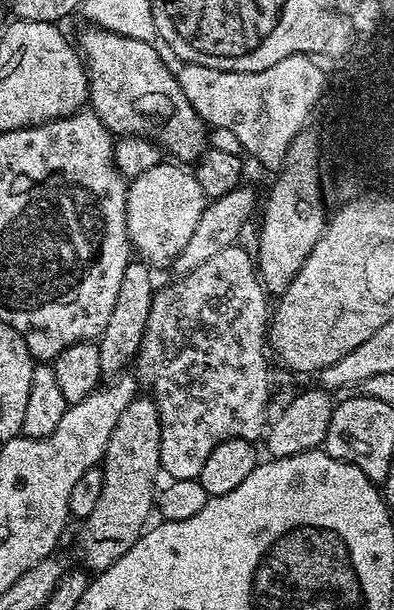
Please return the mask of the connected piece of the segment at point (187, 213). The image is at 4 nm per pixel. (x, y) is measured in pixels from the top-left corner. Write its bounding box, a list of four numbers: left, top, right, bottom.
[126,161,208,268]

